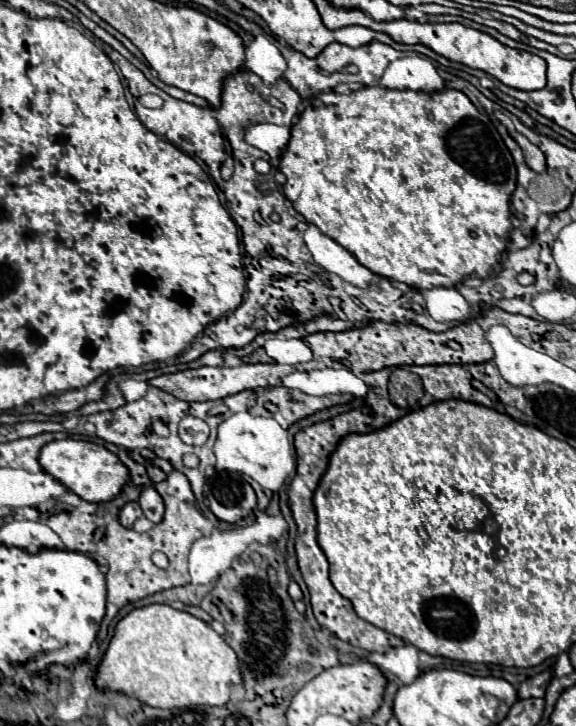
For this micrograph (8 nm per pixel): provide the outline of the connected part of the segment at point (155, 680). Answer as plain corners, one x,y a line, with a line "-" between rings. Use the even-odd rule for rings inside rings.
164,603
132,609
114,629
114,637
94,671
96,689
120,691
138,701
160,707
224,705
232,687
242,683
236,653
222,635
212,631
202,619

